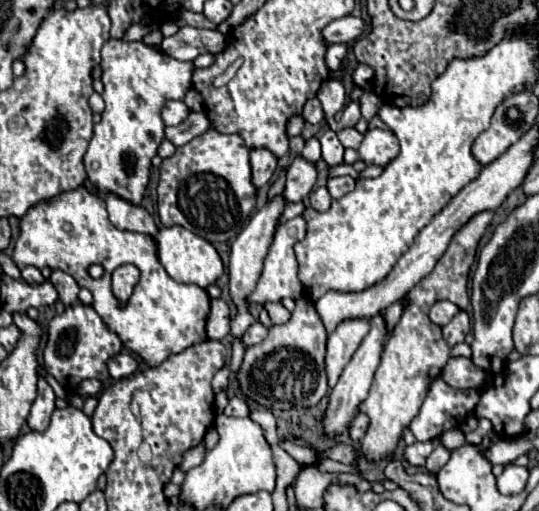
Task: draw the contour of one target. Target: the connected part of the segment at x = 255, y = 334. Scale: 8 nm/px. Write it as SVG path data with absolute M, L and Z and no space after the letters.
M254 322L248 330L246 330L246 334L242 336L242 342L246 344L246 346L252 346L252 344L260 344L262 340L264 340L264 336L268 334L268 328L264 328L260 322Z

